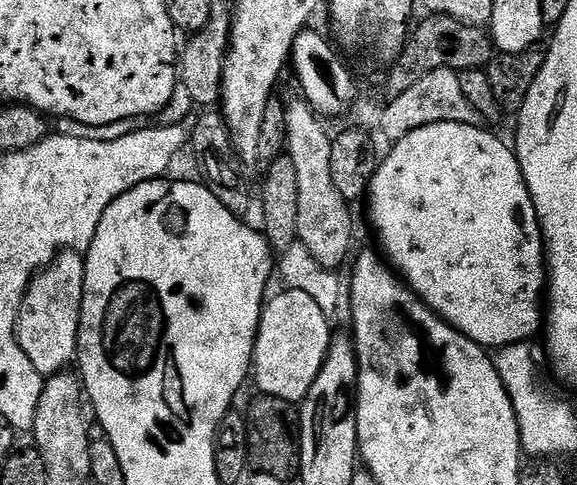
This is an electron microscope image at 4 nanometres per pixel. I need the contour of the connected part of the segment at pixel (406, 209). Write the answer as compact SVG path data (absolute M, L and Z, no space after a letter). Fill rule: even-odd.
M434 123L426 127L418 127L418 131L410 131L400 141L391 146L388 158L381 160L376 166L376 174L372 176L370 198L372 197L372 225L388 252L391 264L402 274L416 294L455 329L464 333L472 341L488 351L499 351L508 345L517 345L519 341L532 341L535 333L541 332L546 321L546 242L540 227L540 216L536 214L536 205L532 202L532 192L524 181L524 173L520 170L520 161L516 158L513 146L508 145L500 137L495 137L490 130L480 125L466 123Z

